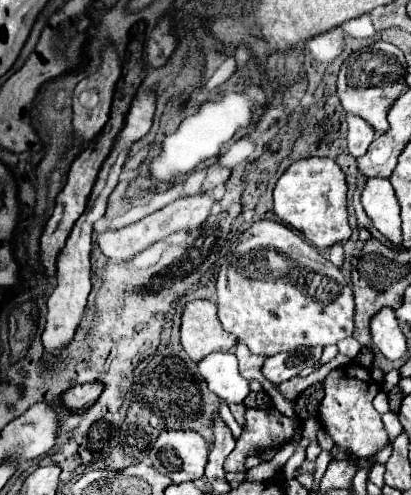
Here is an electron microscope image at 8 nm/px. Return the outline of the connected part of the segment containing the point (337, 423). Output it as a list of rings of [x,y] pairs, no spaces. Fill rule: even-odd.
[[[358,363],[336,367],[324,379],[324,399],[318,407],[320,425],[332,437],[332,441],[354,459],[374,457],[388,443],[382,417],[372,407],[372,399],[378,391],[380,385],[370,377],[370,371]]]

